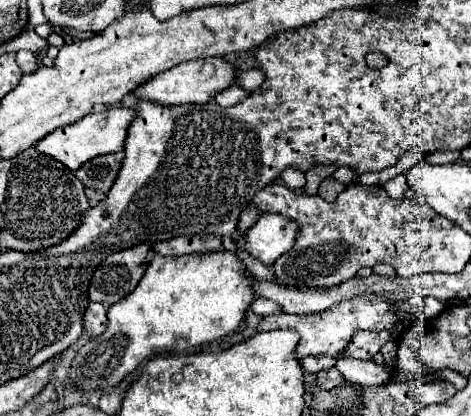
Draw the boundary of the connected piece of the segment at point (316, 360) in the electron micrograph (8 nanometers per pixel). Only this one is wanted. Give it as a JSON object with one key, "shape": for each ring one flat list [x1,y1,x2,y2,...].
{"shape":[[306,356,302,360,302,368,310,374,318,374,320,370,328,370,336,364,336,358,330,358,330,356]]}

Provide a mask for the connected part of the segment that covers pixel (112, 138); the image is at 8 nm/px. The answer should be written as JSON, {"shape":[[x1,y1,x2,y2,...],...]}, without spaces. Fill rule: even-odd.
{"shape":[[112,106,100,114,88,114,80,122,62,126,50,134,46,134,42,140,38,140,36,150,48,158,54,158,62,162,66,168,76,170,90,158,96,158,100,154,110,154,110,152,120,152,124,150,124,140,126,140,126,130,134,118,132,108,118,108]]}

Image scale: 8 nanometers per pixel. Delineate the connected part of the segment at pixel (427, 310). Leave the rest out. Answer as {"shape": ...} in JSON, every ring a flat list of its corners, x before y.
{"shape":[[424,298,424,314,428,318,438,316,442,310,444,310,444,304,442,302,438,302,436,298]]}

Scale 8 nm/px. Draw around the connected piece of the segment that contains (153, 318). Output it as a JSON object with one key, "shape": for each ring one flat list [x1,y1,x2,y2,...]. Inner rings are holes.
{"shape":[[232,252,200,256,190,254,188,258,164,258,156,254,136,290,128,294,128,298,124,298,120,304,108,308,108,328,100,336,90,338,88,344,84,344,74,356,74,370,70,370,72,388,82,392,96,388,108,390,112,386,118,386,126,374,134,372,142,364,142,360,148,360,162,352,184,352,192,346,220,340,228,332,236,330,254,300,252,290,248,290,248,280,244,278,244,274,240,274,240,266,242,262]]}

